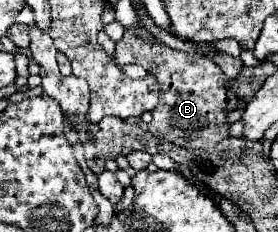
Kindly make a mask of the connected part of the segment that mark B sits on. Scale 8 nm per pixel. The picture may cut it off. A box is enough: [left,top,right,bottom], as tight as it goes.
[117,30,231,150]

